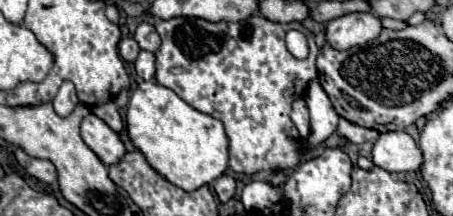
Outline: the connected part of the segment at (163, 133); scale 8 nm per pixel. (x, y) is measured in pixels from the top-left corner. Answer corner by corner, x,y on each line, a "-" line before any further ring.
143,81
137,85
129,97
125,121
131,143
145,155
149,165
161,177
185,191
195,191
201,185
213,183
227,169
229,139
223,123
193,109
171,89
155,81

